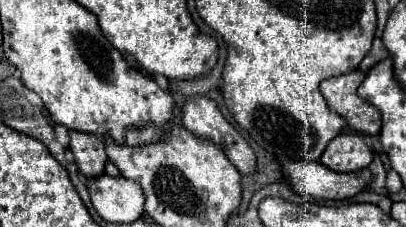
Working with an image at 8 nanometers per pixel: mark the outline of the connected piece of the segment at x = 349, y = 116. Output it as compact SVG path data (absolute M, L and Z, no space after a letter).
M351 71L321 83L321 93L327 105L341 113L349 125L349 129L363 135L379 135L381 133L381 111L375 109L367 99L357 95L357 87L363 83L363 71Z

